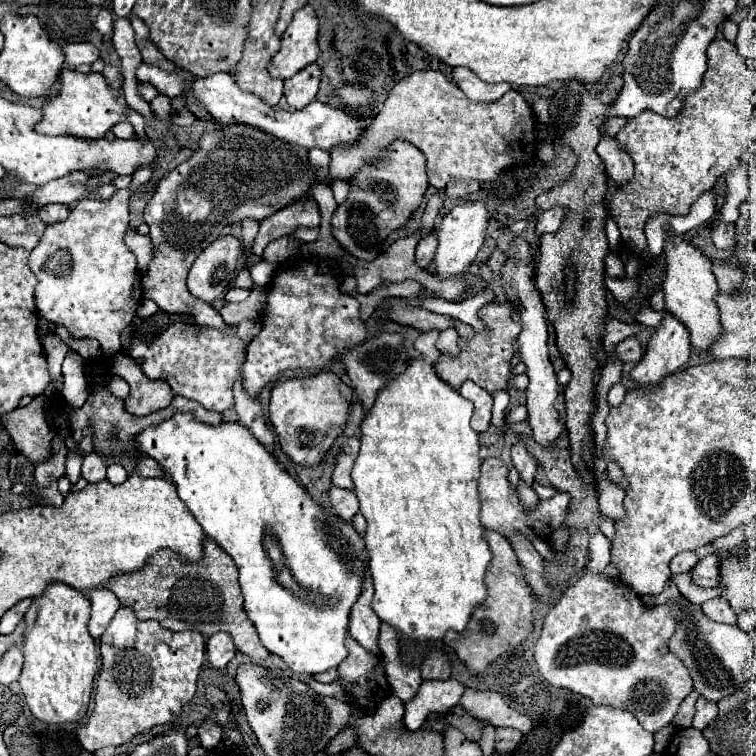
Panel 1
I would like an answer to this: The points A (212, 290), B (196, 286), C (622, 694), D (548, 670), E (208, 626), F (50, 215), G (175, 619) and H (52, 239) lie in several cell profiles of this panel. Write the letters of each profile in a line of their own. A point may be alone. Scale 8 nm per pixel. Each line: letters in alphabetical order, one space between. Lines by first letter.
A B
C D
E G
F
H

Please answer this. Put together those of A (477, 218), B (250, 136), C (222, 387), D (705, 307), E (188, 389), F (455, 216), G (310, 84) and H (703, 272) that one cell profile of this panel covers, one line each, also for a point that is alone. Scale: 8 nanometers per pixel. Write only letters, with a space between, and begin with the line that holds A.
A F
B
C E
D H
G

